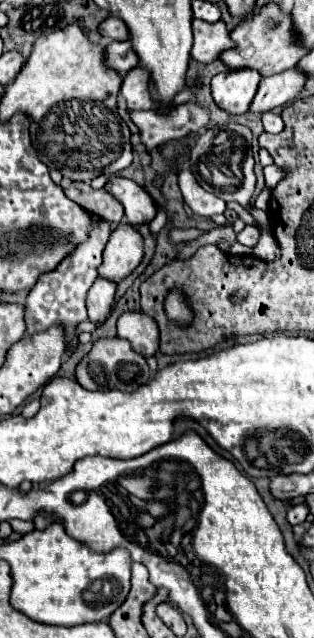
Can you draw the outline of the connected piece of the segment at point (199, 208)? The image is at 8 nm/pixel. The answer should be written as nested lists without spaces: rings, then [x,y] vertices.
[[[182,169],[178,173],[178,185],[180,185],[180,191],[182,191],[184,201],[190,205],[190,209],[196,215],[210,219],[210,217],[214,217],[218,213],[224,213],[226,203],[220,197],[204,191],[200,187],[200,183],[194,179],[194,175],[188,169]]]

